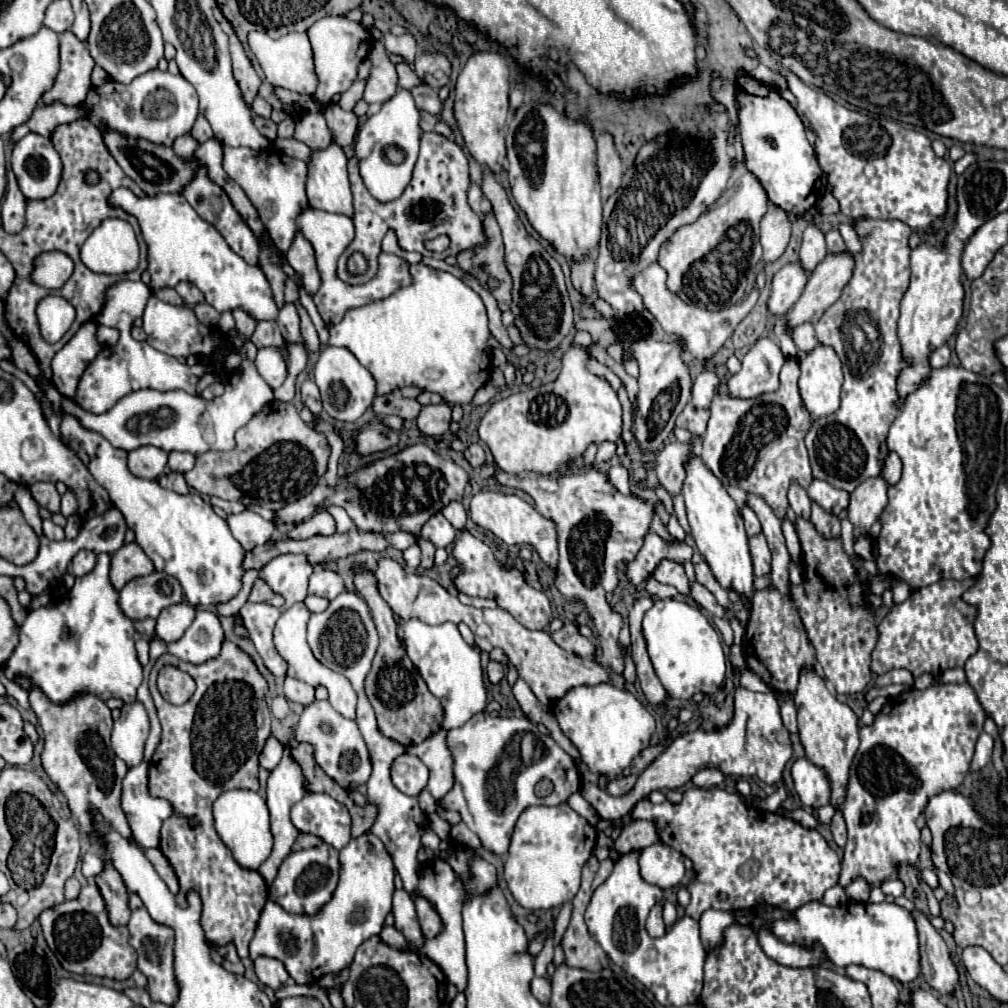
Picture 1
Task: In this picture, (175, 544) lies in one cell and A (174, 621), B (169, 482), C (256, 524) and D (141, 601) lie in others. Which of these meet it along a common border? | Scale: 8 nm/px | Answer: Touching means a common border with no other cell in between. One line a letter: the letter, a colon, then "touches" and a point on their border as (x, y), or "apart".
A: touches (191, 604)
B: touches (171, 490)
C: touches (233, 535)
D: touches (175, 579)

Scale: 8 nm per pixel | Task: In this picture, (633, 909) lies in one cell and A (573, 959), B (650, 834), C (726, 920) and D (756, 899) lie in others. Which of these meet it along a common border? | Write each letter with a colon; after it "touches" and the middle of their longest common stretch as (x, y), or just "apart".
A: touches (589, 932)
B: touches (629, 851)
C: touches (700, 937)
D: touches (692, 917)

